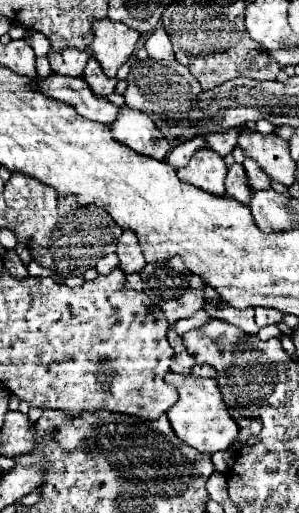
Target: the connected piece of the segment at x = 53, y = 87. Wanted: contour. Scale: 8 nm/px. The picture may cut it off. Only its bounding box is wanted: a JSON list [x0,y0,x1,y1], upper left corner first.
[37,74,119,124]

